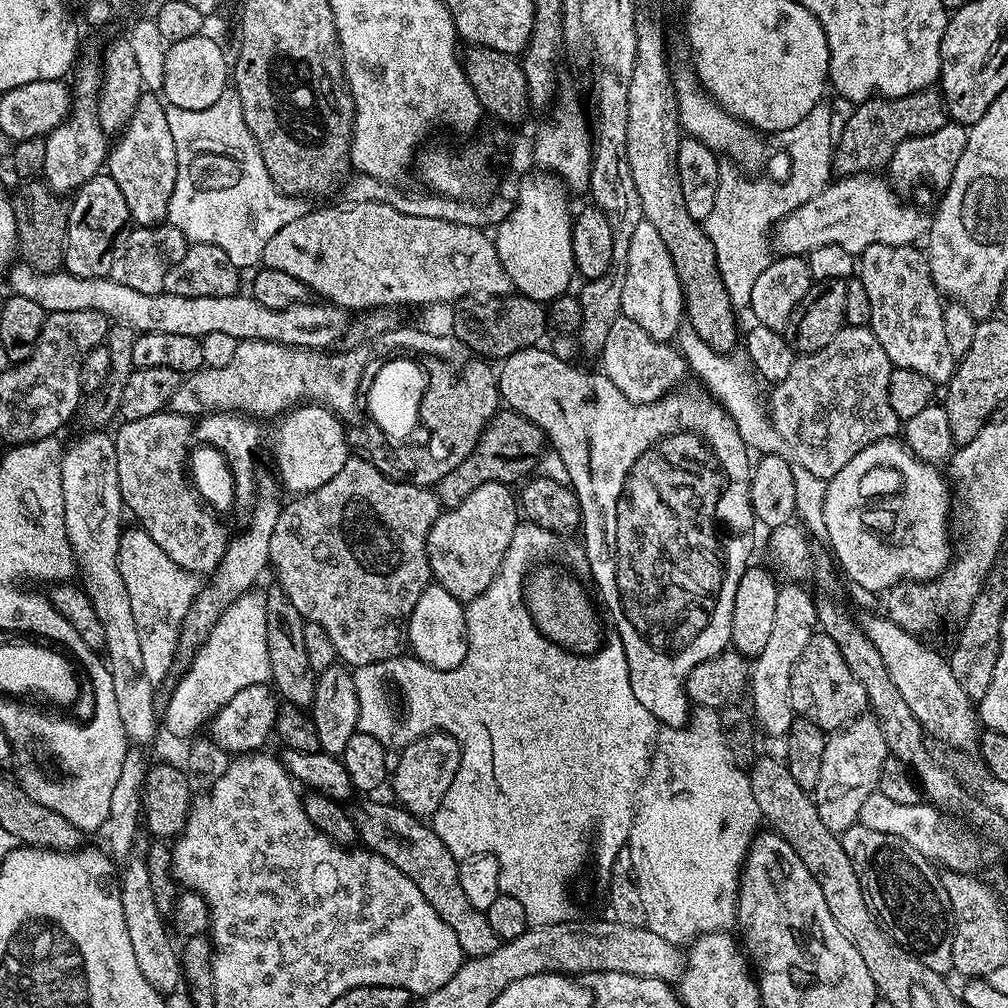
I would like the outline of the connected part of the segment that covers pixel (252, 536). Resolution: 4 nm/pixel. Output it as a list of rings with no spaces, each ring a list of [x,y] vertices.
[[[264,475],[257,479],[256,495],[253,497],[250,508],[252,512],[246,528],[229,539],[223,558],[209,577],[210,582],[208,584],[206,582],[196,593],[196,598],[183,620],[178,645],[182,652],[186,651],[190,654],[199,648],[229,605],[233,604],[241,594],[251,591],[256,586],[256,580],[264,570],[267,571],[270,539],[282,507],[282,499],[280,500],[278,496],[278,490],[280,491],[280,484],[277,479],[264,477]]]

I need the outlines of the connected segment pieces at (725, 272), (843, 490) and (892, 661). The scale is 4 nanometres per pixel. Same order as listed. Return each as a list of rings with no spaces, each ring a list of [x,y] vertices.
[[[821,102],[798,122],[790,130],[779,133],[778,140],[784,143],[788,151],[788,160],[792,163],[792,169],[788,177],[779,184],[776,180],[747,180],[739,167],[724,162],[720,166],[720,177],[718,178],[718,194],[714,194],[714,210],[710,210],[708,217],[702,222],[705,234],[716,251],[716,265],[720,271],[722,282],[726,286],[726,294],[730,294],[730,302],[737,313],[744,314],[750,309],[750,294],[754,291],[754,282],[766,266],[770,266],[774,259],[774,244],[770,239],[770,233],[775,229],[784,217],[790,215],[798,206],[810,202],[823,188],[827,188],[834,176],[832,167],[832,154],[834,151],[834,137],[830,130],[831,103]]]
[[[893,438],[858,450],[842,470],[831,473],[830,479],[824,492],[824,532],[839,571],[858,587],[884,594],[901,581],[927,582],[947,570],[954,559],[954,540],[948,537],[948,511],[952,504],[954,508],[954,496],[937,465],[922,462],[907,444]]]
[[[887,615],[868,616],[862,620],[862,627],[866,638],[874,642],[874,650],[882,656],[890,682],[898,686],[898,694],[902,694],[906,706],[910,706],[925,733],[933,741],[941,740],[952,748],[975,749],[982,733],[978,712],[972,697],[962,690],[962,686],[958,686],[958,678],[954,678],[947,659],[939,656],[934,649],[927,648],[919,635],[902,630],[902,626],[889,620]]]

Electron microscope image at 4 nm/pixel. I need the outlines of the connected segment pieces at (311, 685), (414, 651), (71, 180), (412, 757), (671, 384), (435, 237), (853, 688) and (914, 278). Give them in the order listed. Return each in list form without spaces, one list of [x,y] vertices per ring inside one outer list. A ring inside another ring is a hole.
[[[272,586],[266,592],[268,602],[268,621],[266,622],[266,650],[272,671],[270,680],[281,701],[305,710],[311,709],[314,702],[317,673],[306,658],[306,642],[302,642],[305,619],[286,598],[279,586]],[[276,683],[276,684],[275,684]]]
[[[432,582],[414,602],[414,610],[408,619],[408,648],[411,655],[418,657],[426,666],[434,666],[438,670],[454,670],[465,658],[468,653],[468,623],[466,622],[465,605],[450,590],[446,590],[441,584]]]
[[[82,64],[74,72],[76,84],[71,85],[74,107],[68,119],[44,137],[46,166],[42,178],[57,194],[75,193],[76,189],[82,187],[87,180],[101,175],[108,159],[110,140],[104,129],[100,127],[99,117],[96,116],[96,102],[100,98],[102,72],[97,65],[95,68],[92,64]]]
[[[435,731],[421,736],[412,744],[403,745],[400,761],[395,761],[390,788],[405,810],[421,818],[431,818],[445,803],[454,774],[460,765],[460,743],[448,732]]]
[[[623,314],[616,316],[610,330],[606,330],[606,342],[602,346],[598,360],[599,363],[604,363],[602,371],[610,378],[610,382],[614,382],[614,386],[618,386],[618,390],[622,390],[622,394],[626,394],[626,398],[630,398],[636,404],[652,404],[656,400],[661,400],[679,385],[676,383],[683,378],[684,372],[689,371],[688,361],[679,347],[650,338],[650,334],[646,334],[646,330],[638,326],[638,322]]]
[[[351,202],[345,203],[345,208],[320,208],[310,210],[302,214],[302,218],[294,218],[290,226],[282,226],[270,242],[266,242],[266,250],[262,261],[263,267],[282,270],[294,278],[298,278],[303,284],[308,285],[313,293],[321,292],[321,297],[339,306],[355,310],[355,308],[380,308],[383,304],[448,304],[462,299],[464,296],[507,296],[513,291],[510,278],[498,258],[493,237],[487,231],[475,228],[474,226],[462,226],[454,222],[441,222],[438,218],[416,218],[414,214],[402,214],[402,210],[394,210],[394,206],[382,202]]]
[[[814,634],[810,642],[806,642],[806,650],[802,650],[802,658],[794,662],[790,674],[790,704],[797,717],[814,722],[828,734],[865,715],[869,707],[866,690],[862,682],[850,674],[850,666],[846,666],[846,658],[842,658],[842,650],[838,650],[834,638]]]
[[[911,244],[870,246],[858,257],[858,278],[870,298],[872,333],[882,342],[892,365],[918,370],[937,386],[944,386],[956,373],[958,357],[946,342],[942,294],[930,274],[927,255],[918,249]]]

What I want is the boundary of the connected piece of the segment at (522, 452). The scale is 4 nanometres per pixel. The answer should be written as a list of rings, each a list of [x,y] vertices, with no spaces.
[[[501,410],[490,418],[490,422],[482,430],[476,449],[462,463],[454,466],[454,470],[435,481],[436,497],[445,509],[449,509],[470,498],[470,494],[474,494],[474,490],[478,490],[478,486],[486,482],[515,485],[515,480],[523,481],[537,467],[545,448],[544,431],[534,426],[530,418],[511,410]]]

